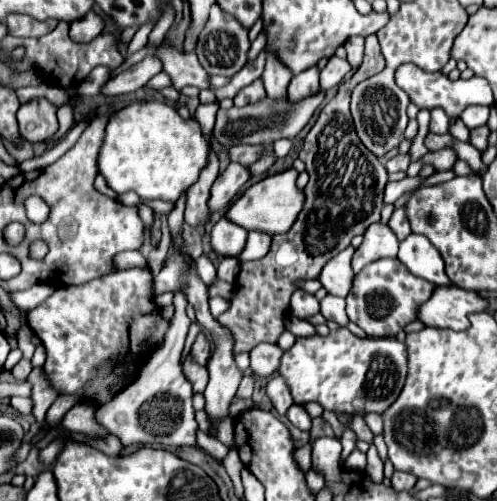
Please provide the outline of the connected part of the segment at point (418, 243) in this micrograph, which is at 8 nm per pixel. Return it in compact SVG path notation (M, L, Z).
M411 233L405 241L399 245L397 259L415 275L421 279L427 279L433 285L447 285L449 279L445 277L443 259L439 251L429 243L427 237Z

